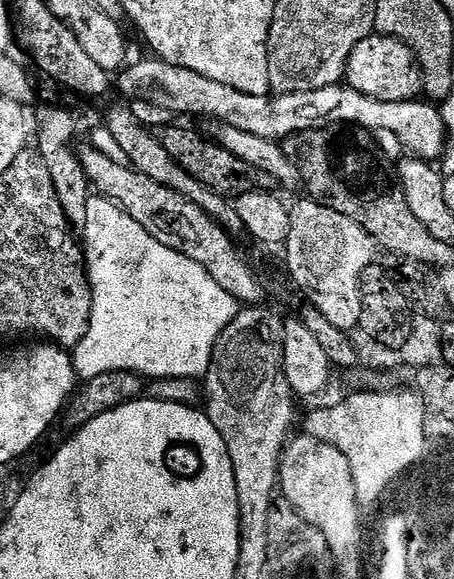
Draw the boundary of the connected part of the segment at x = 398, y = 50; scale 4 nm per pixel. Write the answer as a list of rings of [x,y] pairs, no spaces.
[[[364,37],[355,47],[355,51],[351,51],[349,61],[345,65],[344,80],[350,89],[359,91],[371,99],[391,103],[415,101],[423,93],[421,66],[417,63],[416,53],[404,41],[398,41],[395,37]]]

